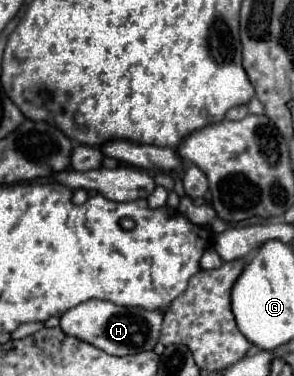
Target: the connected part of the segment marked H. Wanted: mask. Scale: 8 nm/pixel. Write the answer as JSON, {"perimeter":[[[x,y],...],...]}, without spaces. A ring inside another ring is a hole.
{"perimeter":[[[90,299],[90,301],[84,301],[84,303],[68,309],[60,317],[60,327],[68,335],[88,341],[90,345],[94,345],[110,355],[122,357],[122,355],[154,349],[154,345],[158,341],[162,317],[164,317],[162,311],[146,311],[140,307],[120,307],[110,301]]]}

